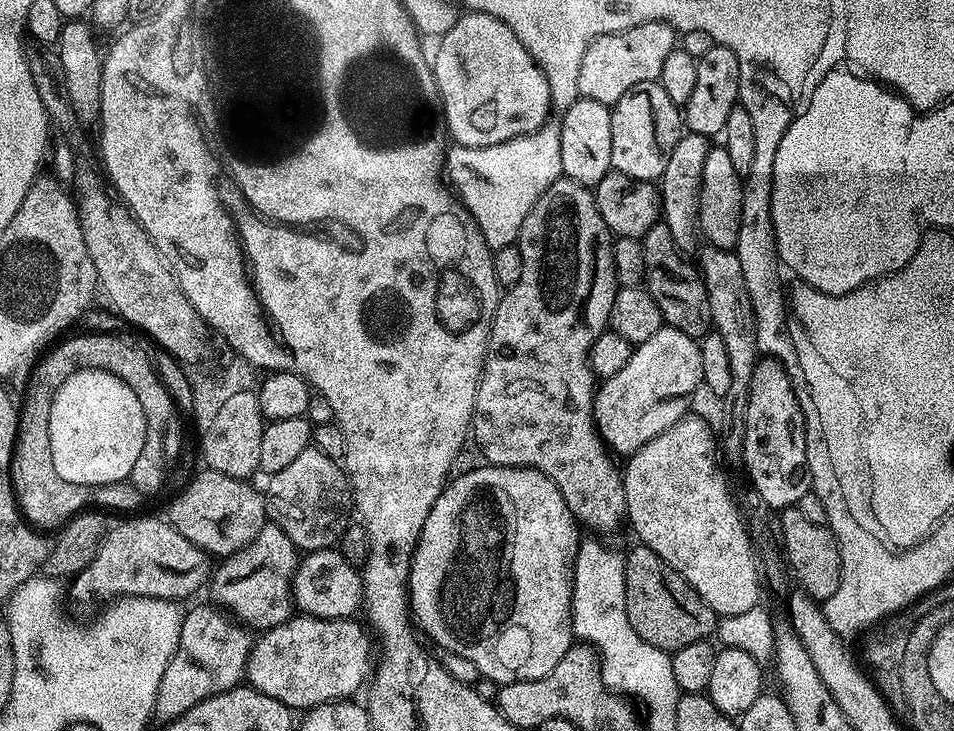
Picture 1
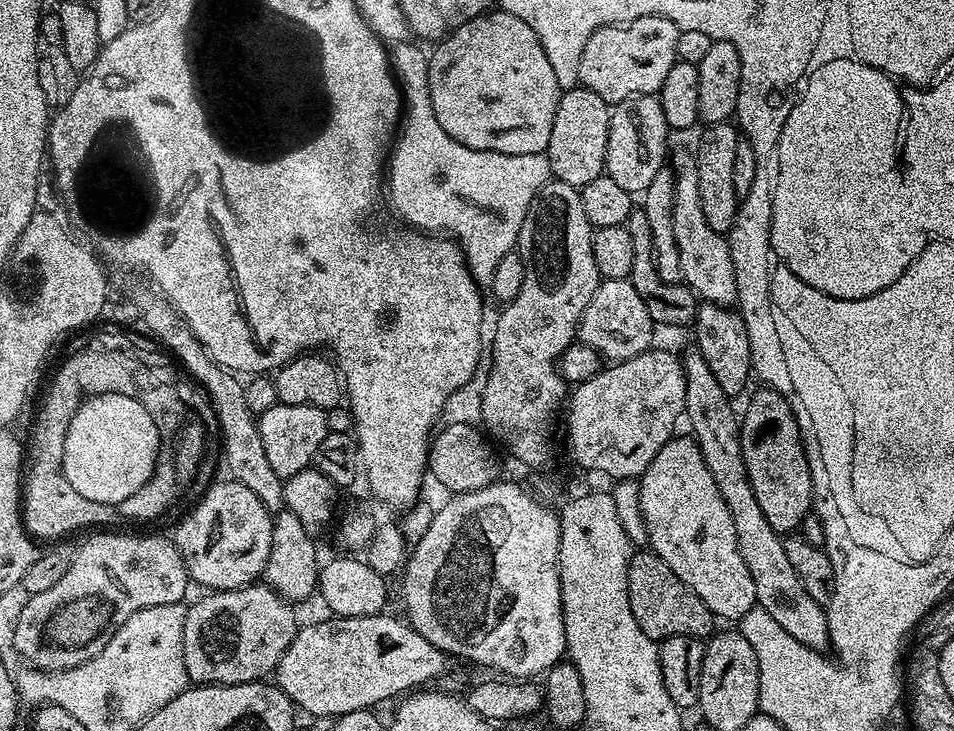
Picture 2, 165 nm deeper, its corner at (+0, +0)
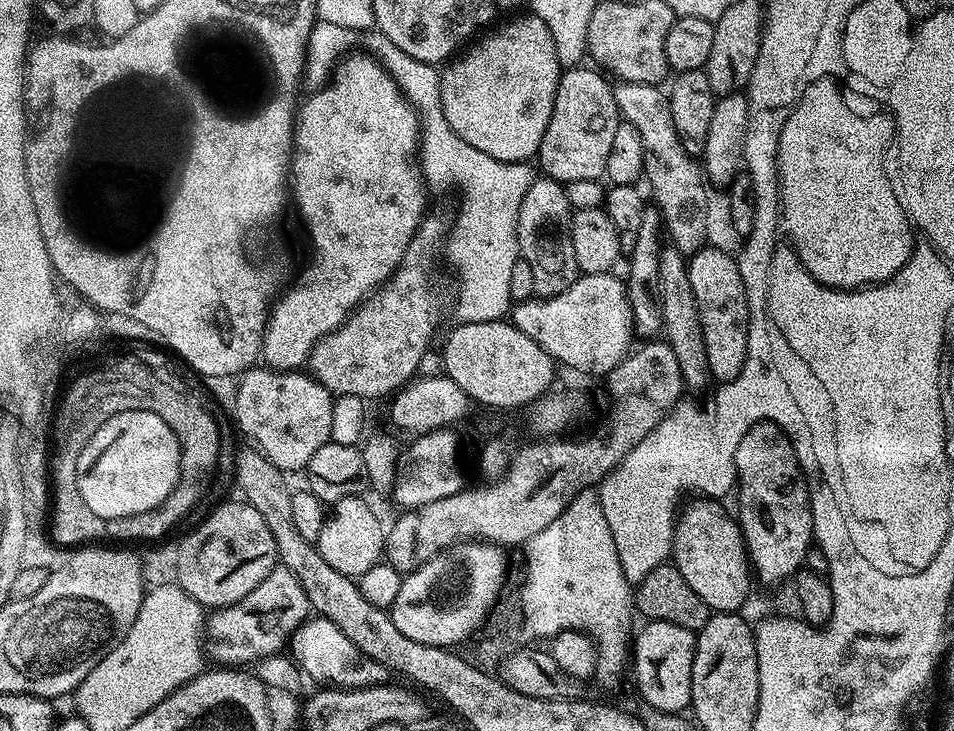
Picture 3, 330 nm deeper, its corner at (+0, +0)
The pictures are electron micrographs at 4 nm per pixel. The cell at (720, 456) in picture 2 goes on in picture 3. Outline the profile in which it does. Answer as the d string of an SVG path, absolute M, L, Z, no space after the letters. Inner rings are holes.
M664 250L658 264L660 309L662 310L663 339L678 358L678 370L682 370L685 389L704 388L713 383L710 362L706 362L706 342L702 342L702 326L698 322L698 306L694 302L694 290L690 290L688 260L675 250Z

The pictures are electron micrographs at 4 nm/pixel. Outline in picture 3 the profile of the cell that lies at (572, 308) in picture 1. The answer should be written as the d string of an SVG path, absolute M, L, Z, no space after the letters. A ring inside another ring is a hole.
M538 178L526 190L522 206L518 206L516 237L520 247L520 259L530 262L530 274L534 274L534 293L540 298L566 292L576 281L578 269L572 241L572 214L574 209L566 198L561 181Z

